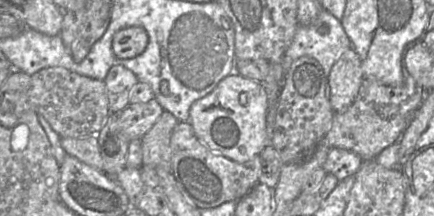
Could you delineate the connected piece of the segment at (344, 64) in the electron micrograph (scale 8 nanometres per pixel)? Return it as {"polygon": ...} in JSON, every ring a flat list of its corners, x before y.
{"polygon":[[353,48,336,61,327,78,332,109,335,114,343,113,356,99,365,79,360,57]]}

